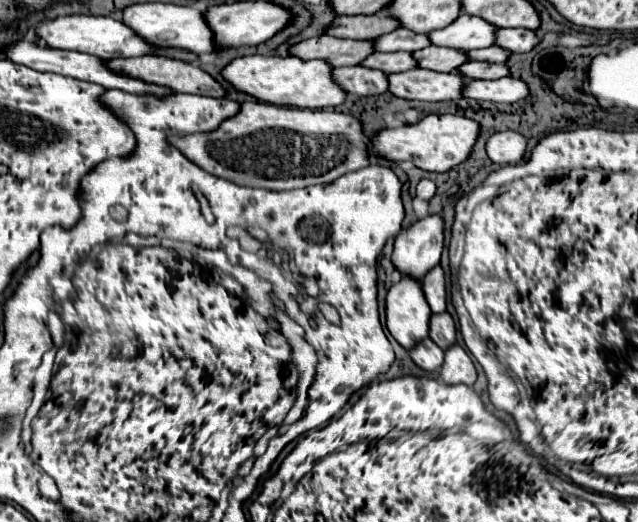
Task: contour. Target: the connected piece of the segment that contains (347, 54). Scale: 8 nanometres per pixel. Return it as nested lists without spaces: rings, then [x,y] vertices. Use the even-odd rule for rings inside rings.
[[[320,35],[312,39],[304,39],[288,49],[290,55],[300,57],[302,61],[324,59],[332,67],[346,67],[362,63],[374,51],[372,41],[352,41],[352,39],[336,39],[330,35]]]

